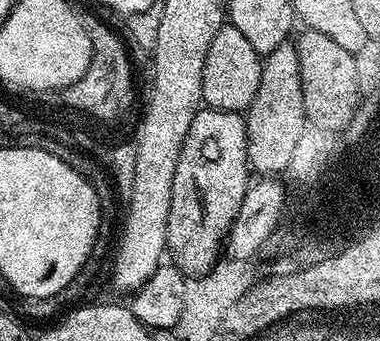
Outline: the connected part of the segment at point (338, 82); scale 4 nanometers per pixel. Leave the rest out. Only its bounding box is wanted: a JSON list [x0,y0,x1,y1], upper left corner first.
[295,27,358,128]

